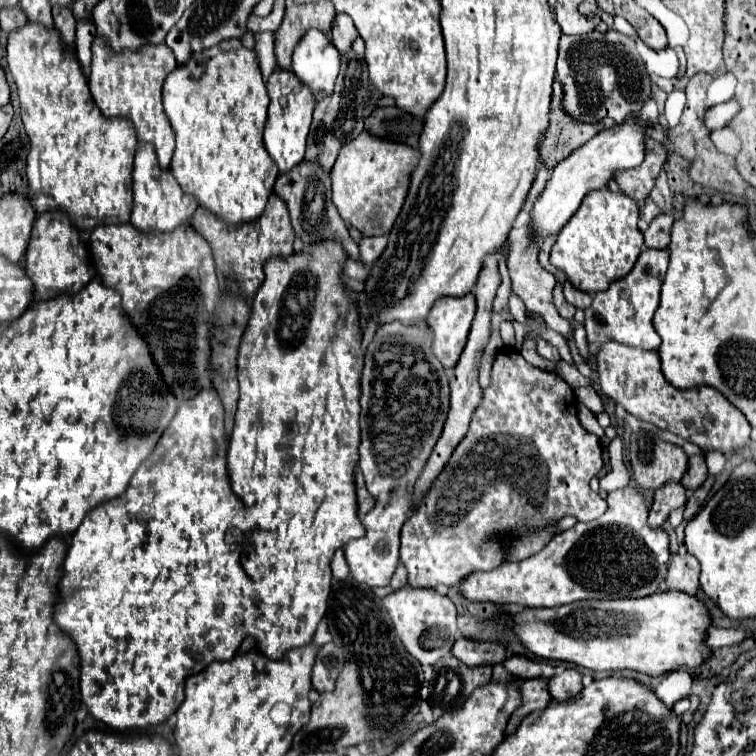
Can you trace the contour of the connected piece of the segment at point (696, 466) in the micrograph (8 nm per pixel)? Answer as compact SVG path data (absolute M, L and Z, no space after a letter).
M692 456L692 458L688 458L688 470L686 470L686 474L684 474L682 482L680 482L680 484L686 488L688 496L690 496L694 490L698 490L698 488L704 484L706 478L708 478L708 470L706 470L704 458L702 458L702 456Z

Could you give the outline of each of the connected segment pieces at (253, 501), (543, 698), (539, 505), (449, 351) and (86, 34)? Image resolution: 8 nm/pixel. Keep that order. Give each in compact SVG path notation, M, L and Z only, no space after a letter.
M324 242L324 246L312 246L312 250L304 250L304 252L306 256L294 254L290 258L278 258L278 260L272 258L264 266L266 280L256 292L256 298L252 302L252 314L240 342L240 354L238 354L240 400L238 400L234 432L230 436L228 472L226 472L226 442L224 442L224 408L214 390L202 390L192 400L180 404L172 420L172 426L164 430L164 436L160 438L152 454L140 464L140 470L134 474L128 490L120 498L116 498L116 502L108 502L108 506L98 506L98 510L92 510L92 514L84 518L84 522L70 540L70 548L64 562L64 578L60 580L58 586L54 622L74 640L78 648L82 660L80 690L88 712L96 720L104 722L114 730L146 728L168 720L178 706L178 688L180 688L180 696L184 694L182 688L186 678L204 670L216 660L220 662L232 660L246 636L254 636L256 650L270 660L282 660L288 650L310 644L328 606L332 574L338 580L344 580L348 576L348 564L342 546L354 538L364 536L364 526L358 520L358 512L356 512L356 490L354 490L354 474L352 474L358 462L358 446L360 446L358 416L360 416L360 378L362 378L364 360L360 354L362 334L358 326L358 310L350 300L350 296L344 292L344 284L340 280L342 264L348 258L348 254L344 252L342 246L336 246L336 242Z
M534 678L534 680L524 680L520 684L520 696L522 696L522 704L512 712L508 726L506 726L506 736L514 734L518 724L522 722L524 716L528 716L534 710L542 710L548 706L550 702L550 694L548 694L548 682L542 678Z
M504 346L498 350L496 354L496 362L492 366L492 384L484 390L484 398L482 404L476 408L472 422L470 422L470 430L464 436L464 440L458 444L458 448L454 450L452 458L448 460L446 468L442 470L442 474L436 478L432 490L428 492L428 496L424 496L424 500L420 502L420 510L416 510L416 514L412 514L404 526L402 526L402 544L400 544L400 562L406 566L408 570L408 584L412 588L434 588L434 586L458 586L458 582L462 578L466 578L468 574L476 572L476 570L492 570L498 564L504 562L504 554L498 542L492 542L492 536L500 536L500 534L508 534L520 526L526 526L528 530L536 530L548 522L556 522L564 516L576 516L580 522L588 522L588 520L596 520L606 512L606 500L602 500L592 488L590 488L590 480L602 470L604 462L602 462L602 448L600 448L600 438L586 432L584 426L578 422L576 416L576 394L574 390L558 376L546 370L540 370L532 364L528 364L522 354L516 348Z
M474 294L470 298L440 298L434 302L426 322L434 334L432 354L442 362L444 370L456 366L466 346L474 312Z
M80 22L78 24L78 32L76 32L76 56L80 62L82 72L88 76L90 74L90 58L92 58L92 50L90 44L94 40L96 28L92 22Z

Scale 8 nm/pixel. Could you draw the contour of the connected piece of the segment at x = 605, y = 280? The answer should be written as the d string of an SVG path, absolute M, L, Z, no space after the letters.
M608 188L590 192L572 220L560 230L556 244L552 246L550 262L560 268L568 280L584 292L602 292L610 282L626 276L636 264L642 252L642 232L638 228L640 208L636 200L624 192L612 192Z

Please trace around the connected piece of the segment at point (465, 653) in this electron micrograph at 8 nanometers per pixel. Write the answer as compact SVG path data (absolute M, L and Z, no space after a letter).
M458 638L452 646L452 656L458 658L462 664L476 668L482 664L500 664L506 658L504 646L498 644L476 644L466 638Z

